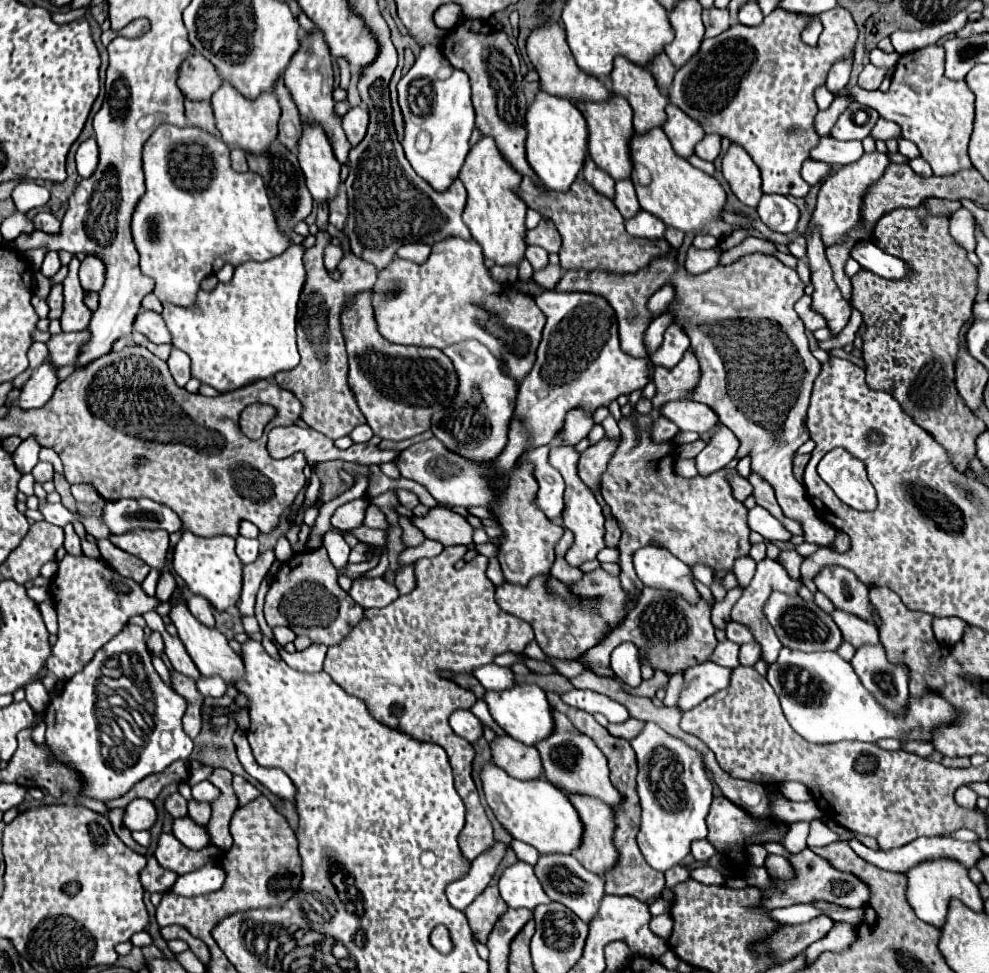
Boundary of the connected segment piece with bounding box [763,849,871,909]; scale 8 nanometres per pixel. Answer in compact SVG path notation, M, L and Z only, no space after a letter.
M803 849L801 853L789 857L789 861L797 869L797 877L789 883L777 883L775 891L763 891L767 907L777 909L777 907L789 907L789 905L795 905L795 903L809 903L809 901L815 901L815 899L839 903L839 905L845 905L845 907L863 907L863 905L869 903L869 895L871 895L869 885L865 885L853 873L835 869L827 859L815 855L811 849Z

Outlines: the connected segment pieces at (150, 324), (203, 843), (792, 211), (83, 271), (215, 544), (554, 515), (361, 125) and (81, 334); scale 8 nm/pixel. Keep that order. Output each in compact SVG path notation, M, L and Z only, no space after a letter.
M139 311L133 323L133 329L143 333L153 343L171 343L169 331L157 311Z
M181 817L175 819L173 823L173 835L189 849L203 849L211 845L211 835L209 829L203 825L197 825L191 817Z
M763 195L757 207L759 219L779 233L789 233L799 223L799 207L793 205L785 195Z
M87 255L79 267L81 287L85 291L101 291L105 283L105 271L107 271L107 265L103 259L99 259L97 255Z
M185 531L175 547L173 557L175 573L187 581L189 589L195 595L205 597L217 611L227 611L235 607L243 589L243 563L235 553L235 539L229 535L217 537L199 537L191 531Z
M541 445L535 449L525 451L519 459L529 461L535 465L535 481L539 485L537 495L535 495L535 505L549 517L549 519L559 519L561 517L561 507L563 507L563 477L559 475L557 469L553 469L547 461L549 447Z
M365 105L351 107L343 115L343 131L345 131L351 145L361 143L361 139L365 137L365 131L367 131L367 123L369 123L369 115L367 115Z
M77 331L77 333L59 333L59 335L53 335L49 341L47 341L47 347L49 347L49 361L57 363L57 367L63 367L63 365L71 365L75 363L81 347L85 343L89 343L91 339L91 331Z

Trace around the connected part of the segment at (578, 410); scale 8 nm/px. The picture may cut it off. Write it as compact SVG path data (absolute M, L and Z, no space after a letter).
M575 407L565 415L563 435L569 445L577 445L593 427L593 413L585 411L583 407Z

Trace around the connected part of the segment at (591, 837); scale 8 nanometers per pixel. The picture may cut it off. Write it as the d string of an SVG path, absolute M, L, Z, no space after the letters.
M567 795L577 807L581 821L585 823L585 839L581 847L573 853L577 861L599 875L605 875L607 869L613 869L619 861L619 853L613 843L615 819L613 809L605 807L599 799L589 799L583 795Z

